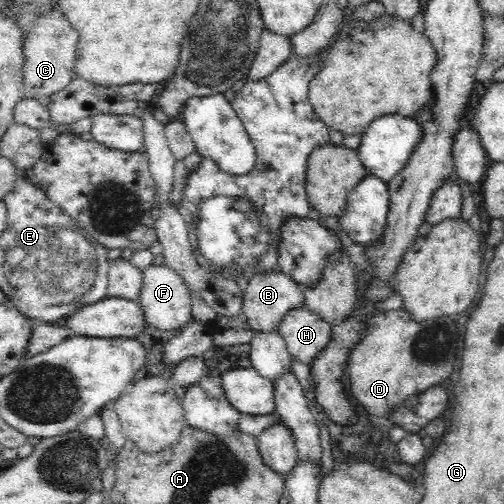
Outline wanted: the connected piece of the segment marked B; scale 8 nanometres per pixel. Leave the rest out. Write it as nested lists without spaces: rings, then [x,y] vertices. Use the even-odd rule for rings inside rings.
[[[270,270],[254,275],[248,280],[242,312],[246,318],[247,325],[250,326],[250,330],[255,334],[262,335],[278,332],[283,317],[291,309],[302,305],[305,305],[302,286],[298,285],[292,277],[286,276],[286,273]]]

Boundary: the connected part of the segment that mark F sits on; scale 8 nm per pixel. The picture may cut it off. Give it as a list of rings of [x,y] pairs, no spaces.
[[[150,265],[143,270],[143,285],[138,303],[141,305],[143,316],[147,326],[147,332],[162,330],[172,335],[182,330],[192,322],[190,307],[192,296],[188,291],[188,285],[168,265]]]

